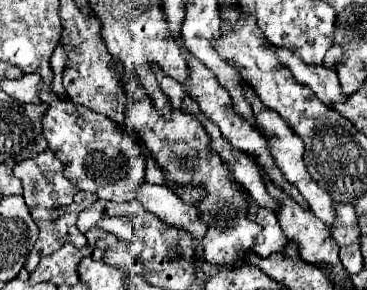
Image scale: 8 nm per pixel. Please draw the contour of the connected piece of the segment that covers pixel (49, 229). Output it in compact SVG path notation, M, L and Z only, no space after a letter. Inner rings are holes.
M78 192L74 196L74 202L70 206L58 206L58 208L34 208L32 218L40 230L36 246L32 248L28 260L26 260L26 274L36 270L40 258L54 254L58 248L62 248L66 242L72 242L76 248L86 246L84 234L76 230L76 218L82 210L92 206L96 202L96 194Z

